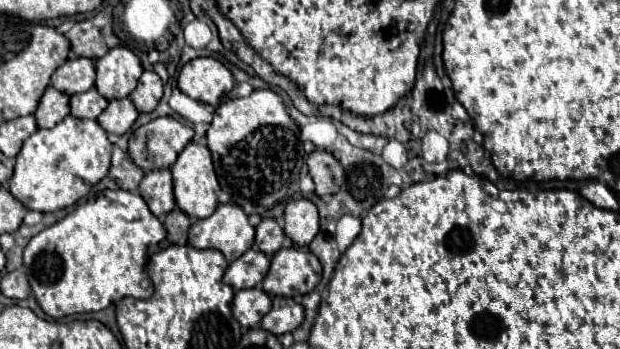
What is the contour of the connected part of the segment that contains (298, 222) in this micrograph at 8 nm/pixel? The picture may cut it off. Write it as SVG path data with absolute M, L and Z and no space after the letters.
M308 198L292 200L286 204L284 210L284 232L292 238L298 246L308 246L312 238L318 234L318 208Z

